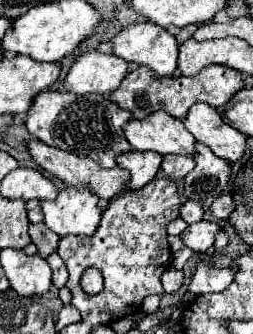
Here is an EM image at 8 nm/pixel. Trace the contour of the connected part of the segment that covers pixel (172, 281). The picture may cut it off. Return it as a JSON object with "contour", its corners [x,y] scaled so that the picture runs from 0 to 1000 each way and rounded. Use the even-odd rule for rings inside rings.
{"contour":[[[668,799],[668,805],[644,817],[636,841],[644,841],[644,871],[652,871],[652,877],[692,877],[692,871],[708,871],[715,853],[723,853],[723,811]]]}

